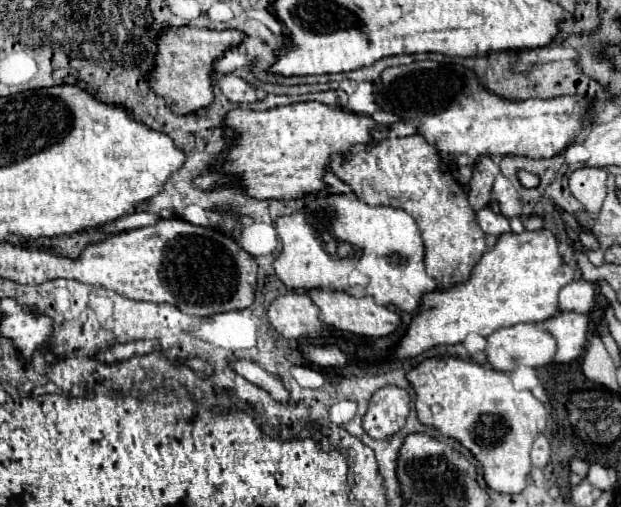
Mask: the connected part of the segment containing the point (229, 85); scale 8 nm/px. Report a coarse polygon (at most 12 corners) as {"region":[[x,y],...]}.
{"region":[[234,73],[222,75],[218,87],[232,103],[258,101],[256,87]]}

